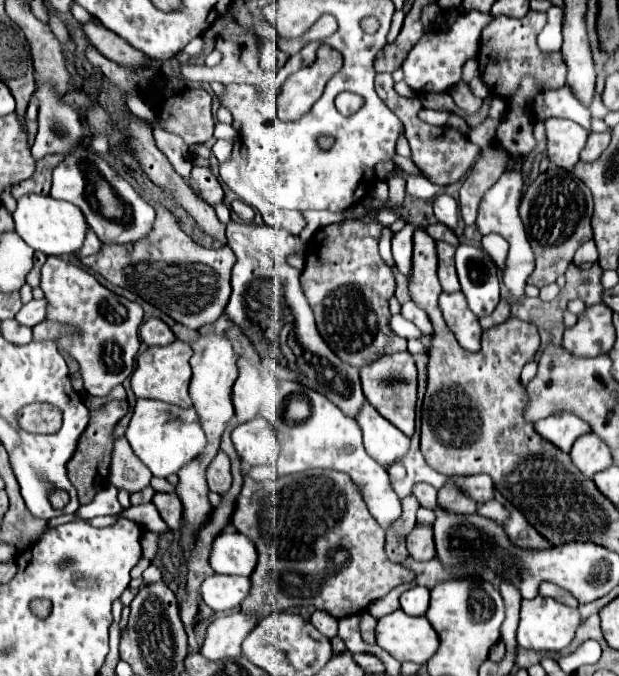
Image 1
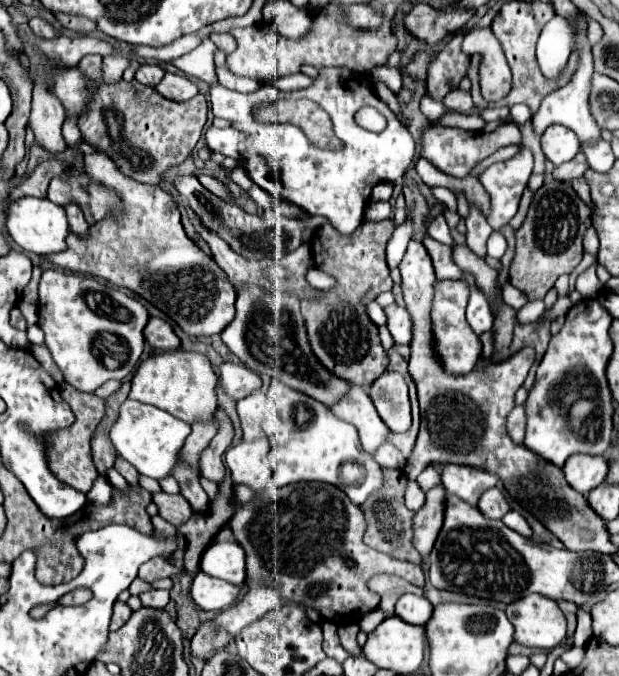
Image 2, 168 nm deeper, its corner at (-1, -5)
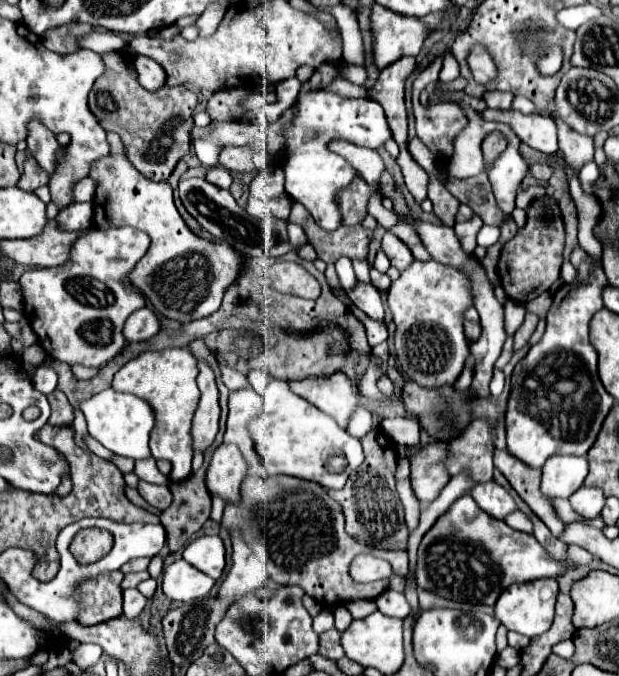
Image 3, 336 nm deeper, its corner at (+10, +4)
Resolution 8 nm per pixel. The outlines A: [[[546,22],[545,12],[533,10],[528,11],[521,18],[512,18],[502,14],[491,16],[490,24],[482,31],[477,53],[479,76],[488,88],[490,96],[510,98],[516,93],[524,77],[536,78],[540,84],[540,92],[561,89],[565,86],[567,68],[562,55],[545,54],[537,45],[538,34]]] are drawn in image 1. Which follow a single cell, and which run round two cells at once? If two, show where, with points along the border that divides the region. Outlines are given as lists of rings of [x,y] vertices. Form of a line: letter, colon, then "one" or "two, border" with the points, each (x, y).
A: one

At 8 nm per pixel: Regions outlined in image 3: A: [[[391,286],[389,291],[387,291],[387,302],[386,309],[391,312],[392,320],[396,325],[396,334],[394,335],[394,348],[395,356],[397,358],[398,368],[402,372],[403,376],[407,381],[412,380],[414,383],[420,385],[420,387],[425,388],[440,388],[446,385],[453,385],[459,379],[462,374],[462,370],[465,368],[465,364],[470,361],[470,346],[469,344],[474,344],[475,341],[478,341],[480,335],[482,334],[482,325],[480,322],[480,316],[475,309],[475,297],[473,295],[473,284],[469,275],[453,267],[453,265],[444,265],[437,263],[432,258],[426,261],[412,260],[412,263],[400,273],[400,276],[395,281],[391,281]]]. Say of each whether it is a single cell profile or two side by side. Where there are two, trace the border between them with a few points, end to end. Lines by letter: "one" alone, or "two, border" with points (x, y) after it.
A: two, border (474, 306), (472, 305), (463, 315), (462, 324), (465, 339), (469, 343)

